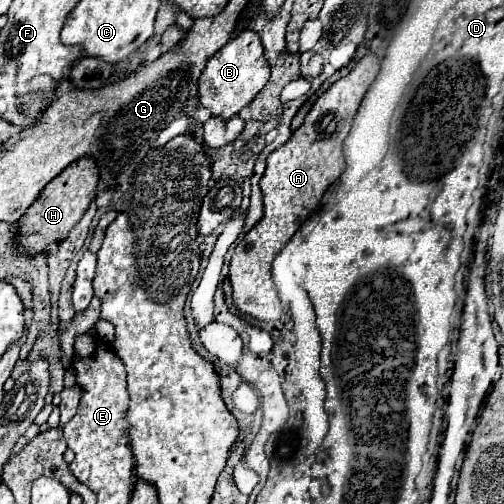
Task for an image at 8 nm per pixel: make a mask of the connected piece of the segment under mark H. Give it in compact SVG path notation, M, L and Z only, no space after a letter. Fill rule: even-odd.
M80 157L78 161L68 165L56 179L50 181L50 185L36 199L36 203L32 203L30 209L24 213L24 217L18 221L20 251L26 255L36 255L42 251L46 253L52 243L64 239L86 213L90 201L96 195L96 185L98 185L98 167L92 157Z

